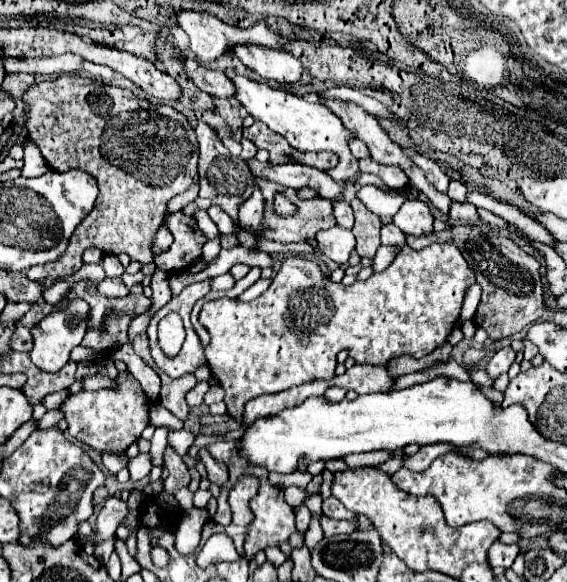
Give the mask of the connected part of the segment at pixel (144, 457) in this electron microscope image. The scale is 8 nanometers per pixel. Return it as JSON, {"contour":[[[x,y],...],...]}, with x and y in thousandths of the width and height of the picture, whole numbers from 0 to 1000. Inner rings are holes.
{"contour":[[[249,778],[242,785],[228,790],[224,804],[229,811],[231,826],[247,826],[263,816],[268,806],[263,778]]]}

